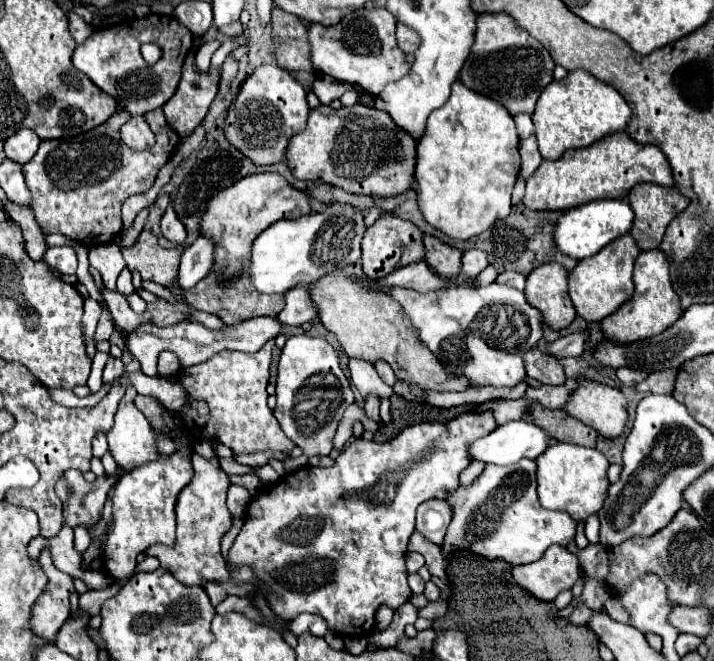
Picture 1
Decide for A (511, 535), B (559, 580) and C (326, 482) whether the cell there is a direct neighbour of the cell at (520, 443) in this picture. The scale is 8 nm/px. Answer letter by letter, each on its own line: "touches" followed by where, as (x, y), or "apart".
A: touches (511, 463)
B: apart
C: touches (478, 439)

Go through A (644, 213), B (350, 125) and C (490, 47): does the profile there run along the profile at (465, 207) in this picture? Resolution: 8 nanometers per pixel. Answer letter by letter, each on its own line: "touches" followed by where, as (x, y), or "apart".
A: apart
B: touches (416, 163)
C: touches (487, 97)

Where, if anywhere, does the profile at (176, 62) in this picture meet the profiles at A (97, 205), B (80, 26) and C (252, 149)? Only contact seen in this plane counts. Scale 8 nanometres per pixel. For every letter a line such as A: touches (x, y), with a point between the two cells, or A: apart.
A: touches (145, 121)
B: touches (87, 38)
C: apart

